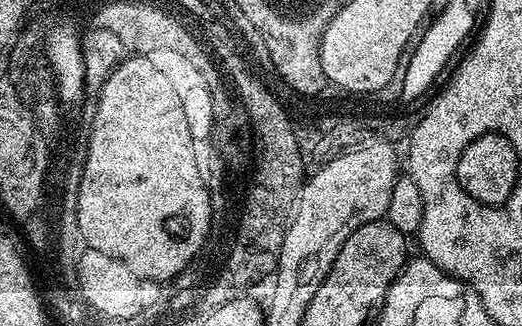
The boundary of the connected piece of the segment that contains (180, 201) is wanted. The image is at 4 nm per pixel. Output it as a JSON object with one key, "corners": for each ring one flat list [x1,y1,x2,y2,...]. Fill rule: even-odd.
{"corners":[[126,58,120,63,118,69,109,77,109,81,105,81,103,92,99,95,94,119,94,127,91,130,91,139,88,141,87,159,84,161,83,173,80,177,79,191,83,194,83,199,79,199,79,219,83,219,83,235,87,239,91,239,94,247,103,247,103,251,108,251,110,255,123,255,123,260,131,263,134,271,143,271,143,275,171,275,171,271,183,267,183,262,187,260,187,255,191,255,195,251,195,247,199,247,199,239,203,239,203,231,207,231,207,195,203,195,203,187,199,184,199,175,195,175,195,159,191,159,191,143,187,143,187,123,183,123,183,111,179,111,179,99,175,99,175,91,171,91,171,83,167,83,167,79,163,79,163,75,159,71,155,71,155,67,151,67,151,63,131,63]]}

